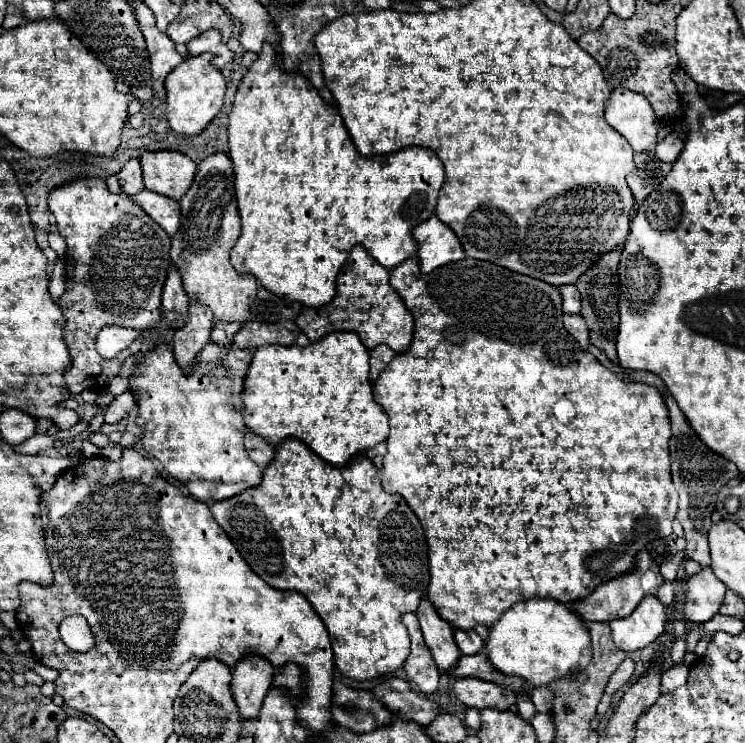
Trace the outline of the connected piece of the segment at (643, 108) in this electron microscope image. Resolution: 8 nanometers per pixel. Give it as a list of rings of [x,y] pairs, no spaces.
[[[614,88],[606,106],[606,122],[634,146],[634,152],[648,152],[658,142],[658,118],[642,94]]]

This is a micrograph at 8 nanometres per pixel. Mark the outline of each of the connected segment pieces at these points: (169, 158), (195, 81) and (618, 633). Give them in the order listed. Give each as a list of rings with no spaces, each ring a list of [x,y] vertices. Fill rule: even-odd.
[[[156,150],[140,156],[146,190],[180,200],[192,184],[196,164],[182,152]]]
[[[204,52],[198,56],[188,56],[184,62],[180,62],[168,76],[166,76],[166,118],[170,126],[180,134],[200,134],[210,120],[216,118],[216,114],[222,108],[224,92],[226,92],[226,80],[222,72],[210,64],[214,56]]]
[[[656,596],[644,598],[638,608],[626,618],[614,618],[608,622],[614,644],[620,650],[638,650],[652,644],[666,624],[666,610]]]

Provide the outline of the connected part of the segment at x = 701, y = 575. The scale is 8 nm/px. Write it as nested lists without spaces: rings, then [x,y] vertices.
[[[710,566],[702,568],[698,574],[688,578],[688,598],[684,604],[688,622],[706,622],[710,620],[724,600],[726,586],[716,578]]]

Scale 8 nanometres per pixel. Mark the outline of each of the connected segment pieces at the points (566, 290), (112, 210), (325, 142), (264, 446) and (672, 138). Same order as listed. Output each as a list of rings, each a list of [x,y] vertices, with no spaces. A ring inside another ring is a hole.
[[[562,286],[558,290],[560,290],[562,298],[564,298],[564,312],[580,314],[582,300],[580,300],[580,292],[576,292],[576,286]]]
[[[76,178],[70,182],[64,182],[62,186],[56,186],[48,196],[48,206],[52,214],[56,216],[60,236],[66,240],[66,292],[60,296],[58,306],[62,308],[66,326],[64,326],[64,342],[68,346],[72,364],[64,372],[64,382],[72,394],[80,394],[82,390],[98,390],[104,388],[104,378],[114,378],[120,372],[120,366],[124,364],[124,358],[139,353],[142,349],[143,340],[138,348],[126,348],[116,358],[108,360],[102,358],[94,348],[96,332],[106,324],[116,326],[132,326],[138,330],[154,328],[158,326],[162,312],[160,312],[160,296],[162,286],[168,274],[170,258],[170,236],[144,212],[142,206],[138,206],[132,196],[120,192],[114,194],[108,190],[108,184],[104,178]]]
[[[264,42],[262,52],[258,54],[258,60],[248,68],[248,72],[244,74],[238,92],[236,92],[236,100],[234,106],[230,110],[230,122],[228,122],[228,144],[230,144],[230,158],[234,162],[234,188],[236,188],[236,200],[238,200],[238,210],[240,210],[240,218],[242,218],[242,232],[240,238],[236,240],[232,252],[230,252],[230,262],[232,266],[242,272],[242,274],[254,274],[264,288],[272,290],[274,294],[280,294],[286,298],[286,302],[302,302],[304,306],[324,306],[324,302],[330,302],[336,294],[336,276],[342,268],[342,264],[346,262],[352,246],[362,244],[382,266],[386,266],[388,270],[396,264],[400,264],[404,258],[410,258],[412,254],[416,254],[418,250],[418,242],[412,236],[412,228],[416,224],[420,224],[422,220],[430,218],[434,214],[436,202],[438,202],[438,194],[440,188],[446,182],[444,176],[444,166],[440,162],[440,158],[436,156],[434,150],[430,148],[422,148],[422,146],[408,146],[402,148],[398,152],[392,154],[380,154],[380,156],[362,156],[356,146],[352,144],[352,138],[342,122],[342,116],[338,112],[336,104],[328,104],[324,102],[324,98],[320,96],[320,92],[312,86],[312,82],[298,70],[286,72],[282,70],[282,66],[276,62],[276,52],[270,46],[270,42]]]
[[[246,432],[244,446],[246,446],[248,456],[250,456],[260,468],[264,468],[264,466],[272,460],[272,456],[274,456],[274,446],[272,446],[266,438],[262,438],[262,436],[254,434],[254,432]]]
[[[672,132],[662,142],[658,142],[654,154],[662,162],[674,162],[678,158],[678,154],[682,152],[682,146],[684,146],[684,140],[680,138],[680,134]]]

